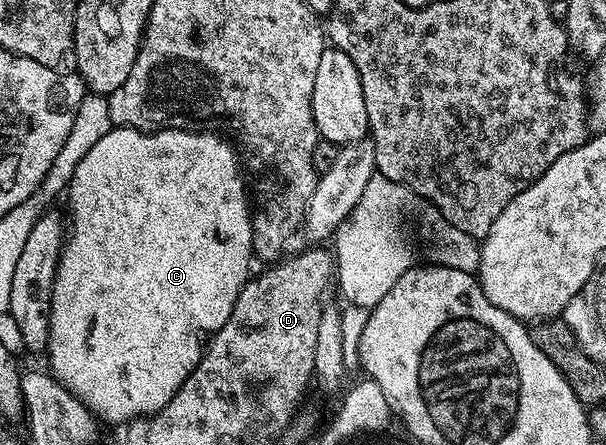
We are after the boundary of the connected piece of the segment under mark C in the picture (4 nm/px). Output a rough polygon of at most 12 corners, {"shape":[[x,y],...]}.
{"shape":[[114,127],[68,188],[48,369],[159,413],[255,256],[239,154]]}

